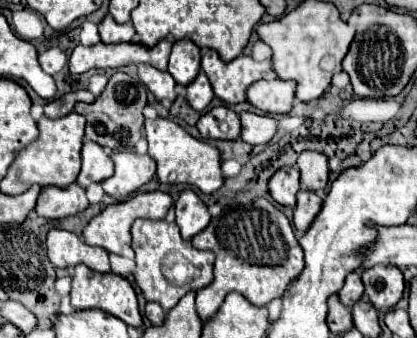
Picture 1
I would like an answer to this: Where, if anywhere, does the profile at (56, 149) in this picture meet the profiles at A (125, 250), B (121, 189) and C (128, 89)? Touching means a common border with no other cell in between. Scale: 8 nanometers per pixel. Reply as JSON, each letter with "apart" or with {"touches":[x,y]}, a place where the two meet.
{"A":"apart","B":"apart","C":{"touches":[85,122]}}

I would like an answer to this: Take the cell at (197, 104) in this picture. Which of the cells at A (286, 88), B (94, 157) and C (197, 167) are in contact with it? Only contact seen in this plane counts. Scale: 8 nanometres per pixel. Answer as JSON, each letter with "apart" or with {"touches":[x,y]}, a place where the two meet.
{"A":"apart","B":"apart","C":"apart"}

